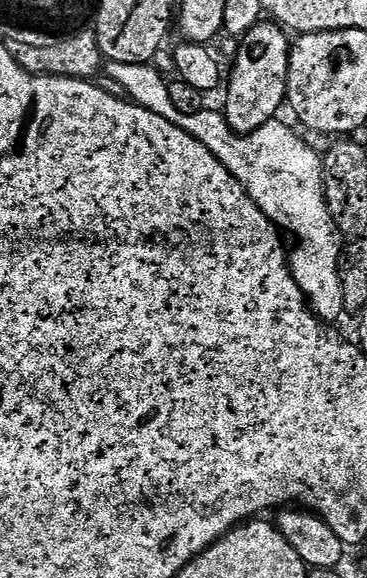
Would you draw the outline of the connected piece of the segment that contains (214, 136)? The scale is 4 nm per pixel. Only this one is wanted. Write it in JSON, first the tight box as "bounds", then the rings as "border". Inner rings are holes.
{"bounds":[104,63,346,322],"border":[[[107,63],[104,72],[123,88],[121,91],[133,103],[180,126],[180,130],[192,134],[196,142],[208,146],[208,150],[212,150],[219,162],[234,175],[236,182],[244,186],[244,190],[250,195],[252,202],[260,206],[262,213],[278,225],[287,237],[295,236],[298,239],[298,245],[291,247],[288,252],[290,273],[305,294],[307,304],[314,309],[314,315],[323,322],[338,322],[334,320],[340,319],[346,312],[338,269],[343,238],[326,205],[320,152],[308,141],[301,140],[295,129],[282,126],[274,119],[264,122],[260,130],[252,130],[247,136],[239,136],[232,130],[232,126],[228,126],[225,115],[212,106],[206,106],[195,115],[183,114],[172,102],[167,77],[153,63]]]}

